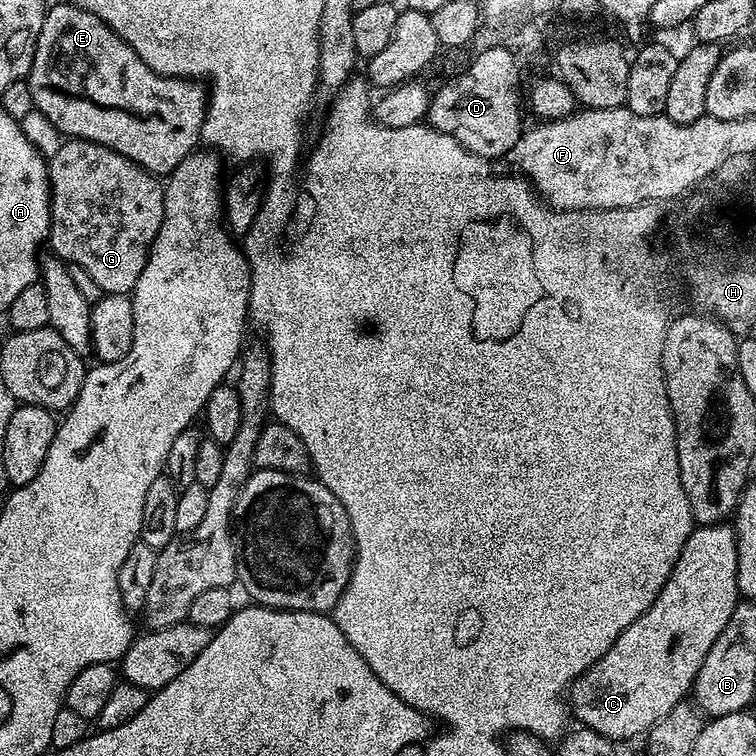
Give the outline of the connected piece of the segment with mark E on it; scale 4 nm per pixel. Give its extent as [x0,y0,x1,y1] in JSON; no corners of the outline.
[26,2,210,178]

